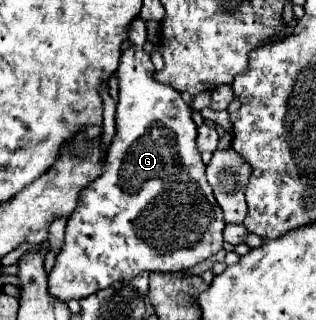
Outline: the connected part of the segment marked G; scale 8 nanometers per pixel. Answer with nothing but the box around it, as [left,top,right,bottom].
[48,18,224,300]

